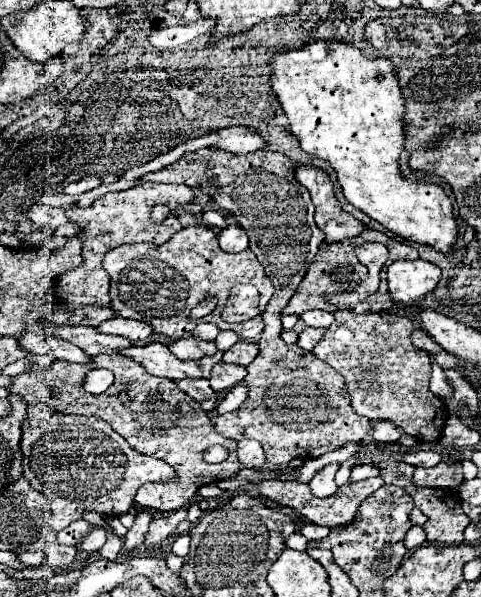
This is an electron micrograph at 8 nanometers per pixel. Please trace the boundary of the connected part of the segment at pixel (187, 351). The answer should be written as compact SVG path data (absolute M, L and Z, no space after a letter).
M195 336L179 338L169 344L169 350L179 358L179 360L199 360L203 356L215 354L215 340L201 340Z

